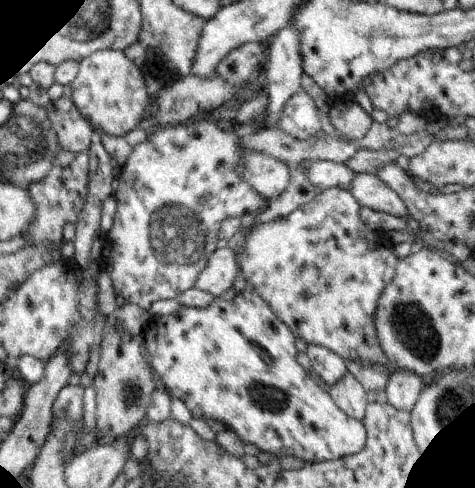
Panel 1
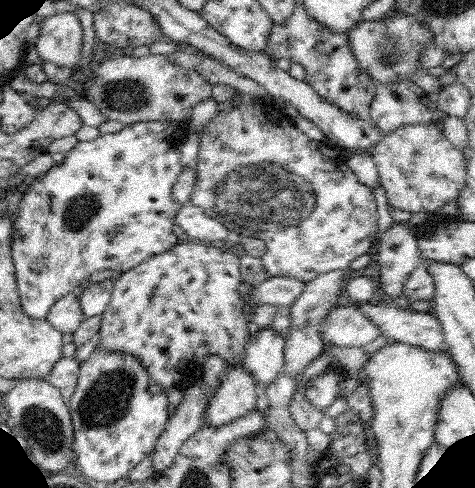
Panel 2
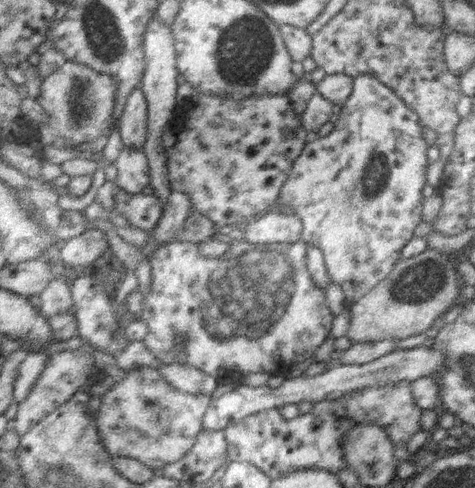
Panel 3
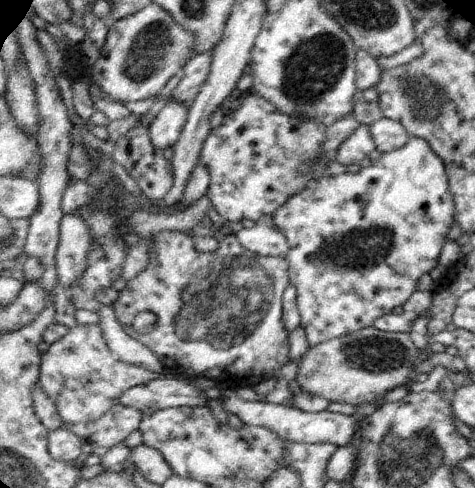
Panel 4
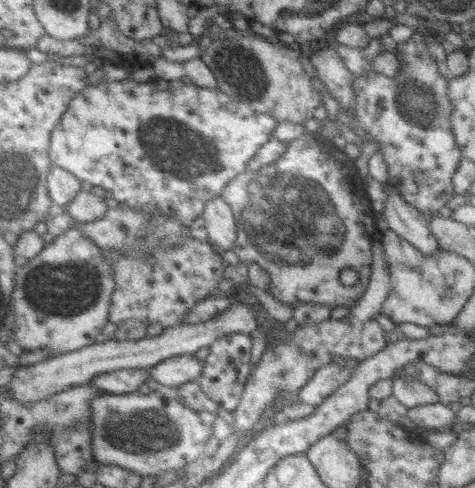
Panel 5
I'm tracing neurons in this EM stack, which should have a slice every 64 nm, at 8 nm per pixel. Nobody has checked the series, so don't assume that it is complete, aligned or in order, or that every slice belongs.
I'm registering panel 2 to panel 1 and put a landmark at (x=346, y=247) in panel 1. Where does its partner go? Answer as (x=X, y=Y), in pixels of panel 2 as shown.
(x=187, y=336)

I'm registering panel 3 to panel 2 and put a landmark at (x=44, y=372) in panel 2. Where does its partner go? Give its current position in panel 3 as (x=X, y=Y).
(x=319, y=33)

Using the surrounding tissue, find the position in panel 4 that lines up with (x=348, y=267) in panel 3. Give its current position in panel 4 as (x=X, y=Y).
(x=320, y=308)

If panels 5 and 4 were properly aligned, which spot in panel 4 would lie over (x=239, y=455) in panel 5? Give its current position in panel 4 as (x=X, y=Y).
(x=68, y=120)

